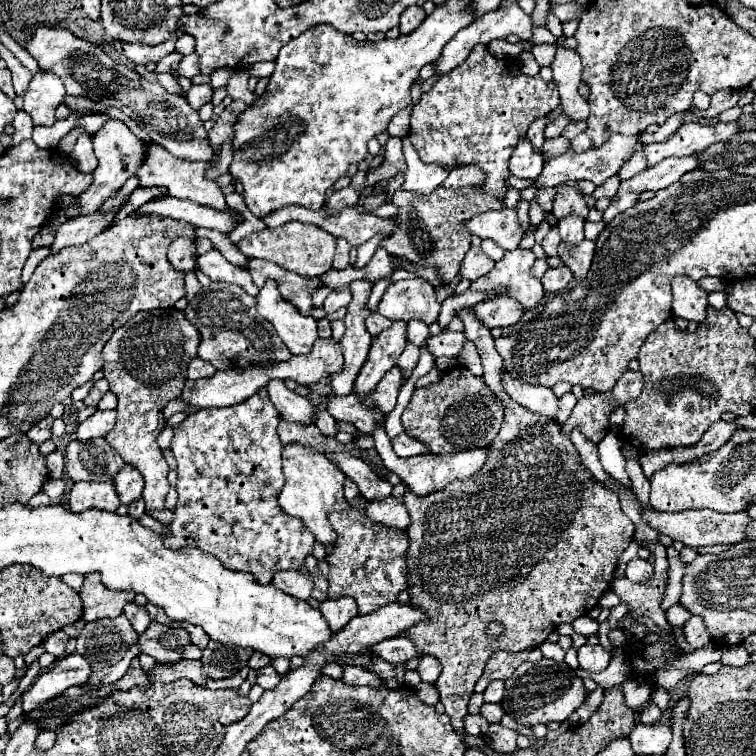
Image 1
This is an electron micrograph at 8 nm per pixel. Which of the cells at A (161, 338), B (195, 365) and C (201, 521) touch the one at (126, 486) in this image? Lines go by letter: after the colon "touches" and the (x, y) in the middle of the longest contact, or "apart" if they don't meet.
A: touches (140, 475)
B: apart
C: apart

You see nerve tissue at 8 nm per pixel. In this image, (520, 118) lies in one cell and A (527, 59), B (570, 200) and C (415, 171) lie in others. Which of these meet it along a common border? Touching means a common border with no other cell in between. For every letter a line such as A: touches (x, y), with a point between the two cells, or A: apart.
A: touches (521, 70)
B: apart
C: touches (421, 159)

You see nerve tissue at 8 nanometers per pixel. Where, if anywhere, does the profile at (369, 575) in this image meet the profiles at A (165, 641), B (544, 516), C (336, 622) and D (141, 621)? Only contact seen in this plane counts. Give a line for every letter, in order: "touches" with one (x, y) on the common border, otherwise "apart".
A: apart
B: touches (406, 558)
C: touches (351, 598)
D: apart

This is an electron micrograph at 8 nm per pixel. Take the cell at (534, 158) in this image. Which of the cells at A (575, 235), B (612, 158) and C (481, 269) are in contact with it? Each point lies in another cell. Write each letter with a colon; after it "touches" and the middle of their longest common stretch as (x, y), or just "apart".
A: apart
B: touches (540, 171)
C: apart

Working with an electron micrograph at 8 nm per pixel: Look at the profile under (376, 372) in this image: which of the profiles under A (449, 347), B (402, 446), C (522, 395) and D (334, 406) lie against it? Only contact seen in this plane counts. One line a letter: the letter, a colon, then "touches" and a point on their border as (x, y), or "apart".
A: apart
B: apart
C: apart
D: touches (357, 398)

